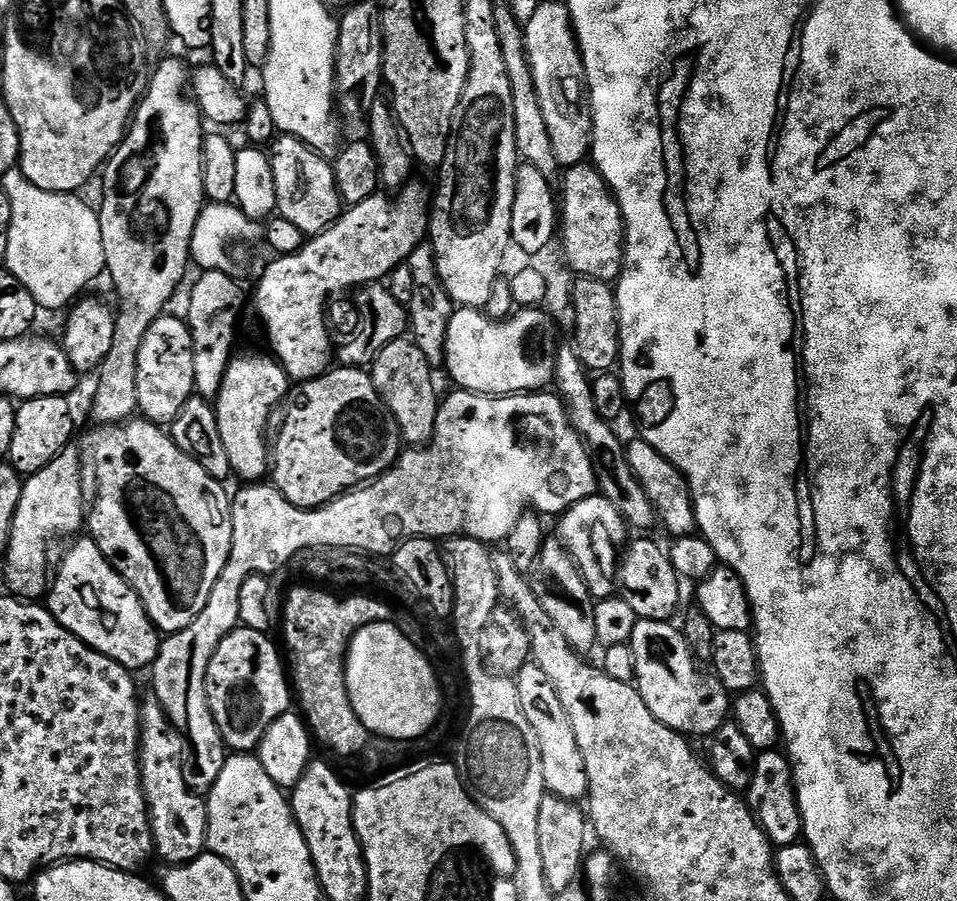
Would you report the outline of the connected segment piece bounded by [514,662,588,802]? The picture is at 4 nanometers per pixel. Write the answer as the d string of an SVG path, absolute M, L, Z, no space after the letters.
M529 662L522 666L522 670L514 679L518 690L518 702L522 702L522 714L526 714L526 722L530 722L530 730L534 730L538 738L545 789L559 800L583 801L588 794L588 779L582 762L582 750L578 750L574 726L570 726L570 718L566 718L566 710L562 710L562 702L558 702L558 694L554 694L550 678L542 674L537 664Z

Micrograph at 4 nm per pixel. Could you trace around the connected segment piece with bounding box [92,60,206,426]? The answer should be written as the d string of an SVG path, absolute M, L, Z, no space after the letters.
M164 60L156 68L156 73L151 73L148 87L134 113L134 119L119 148L108 157L107 164L102 169L104 176L104 197L98 203L100 214L100 225L102 226L102 246L104 247L104 266L107 275L112 275L116 283L116 296L120 299L120 308L116 312L116 325L114 326L114 346L110 346L110 354L101 362L96 380L96 397L92 400L92 416L100 426L127 422L137 415L138 412L138 350L142 346L142 338L150 330L152 323L158 317L165 315L168 303L176 292L176 287L184 280L184 275L190 269L190 257L192 255L192 235L194 226L200 217L200 211L204 209L204 187L202 186L202 166L204 165L204 138L206 135L206 124L196 107L195 99L186 95L186 89L190 84L190 68L187 68L180 60Z

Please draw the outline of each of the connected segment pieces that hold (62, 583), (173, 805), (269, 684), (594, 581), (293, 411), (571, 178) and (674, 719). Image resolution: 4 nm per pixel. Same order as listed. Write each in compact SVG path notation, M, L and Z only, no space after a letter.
M90 538L74 541L61 558L60 569L57 572L55 569L46 593L46 607L70 634L106 654L106 658L114 658L124 668L147 669L155 664L162 643L161 633L146 614L136 591L110 566Z
M155 702L145 703L140 709L140 781L148 803L148 818L152 821L154 852L168 866L188 864L204 855L208 846L208 801L203 795L193 792L190 786L186 786L182 763L185 751L185 741L168 720L164 709Z
M243 626L235 628L214 650L214 658L210 658L210 666L206 674L206 698L210 706L210 714L218 726L224 739L225 749L236 754L252 754L259 749L266 730L283 712L289 711L294 704L294 692L290 687L289 677L286 675L286 664L282 659L282 652L272 645L268 632L250 630Z
M597 494L568 508L558 523L560 523L558 538L583 574L593 599L601 601L613 597L620 561L618 546L623 547L628 540L628 537L626 538L628 527L620 512L605 496Z
M336 366L317 380L297 383L291 389L287 404L288 413L280 428L280 437L274 440L274 447L270 452L270 476L275 488L294 506L320 508L329 504L337 496L343 496L354 488L377 480L400 458L400 430L382 402L371 375L364 368Z
M585 162L582 164L576 164L573 168L567 169L563 173L564 185L559 185L558 188L558 228L562 233L562 240L564 236L564 260L573 268L577 273L575 274L580 278L587 278L590 280L607 280L609 282L615 282L620 279L620 272L624 268L624 215L620 213L620 207L616 204L616 197L612 194L612 189L604 179L601 178L600 173L596 171L595 167L591 163Z
M637 619L634 634L630 641L632 659L636 662L634 683L642 694L642 702L646 702L650 714L654 714L654 718L658 718L658 722L662 722L668 728L672 728L688 738L693 738L692 736L708 738L729 719L730 693L724 689L724 685L716 679L715 675L703 676L696 669L696 660L692 657L688 644L684 641L683 634L674 625L675 623L667 620Z

